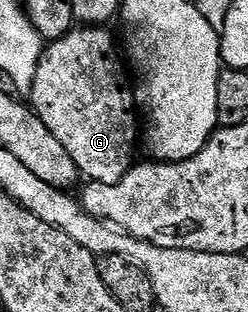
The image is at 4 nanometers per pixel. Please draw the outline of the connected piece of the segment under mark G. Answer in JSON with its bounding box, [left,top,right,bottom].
[29,25,141,185]

